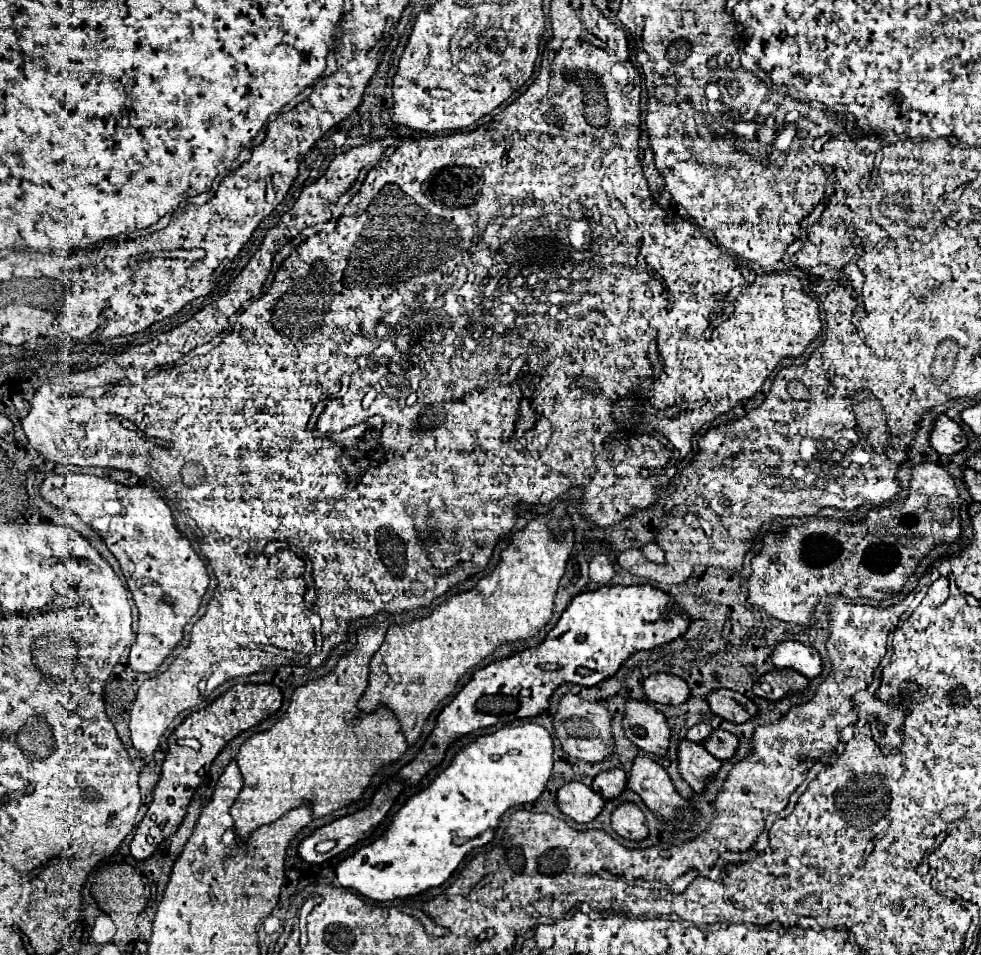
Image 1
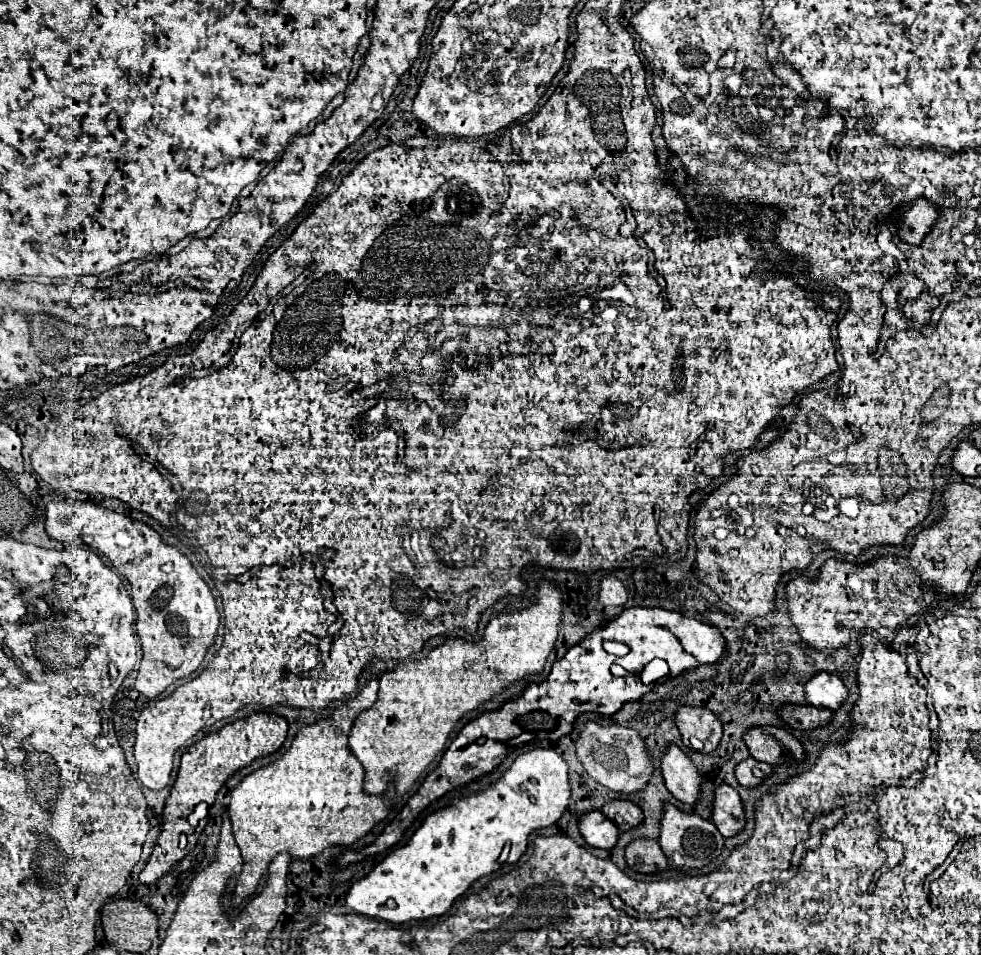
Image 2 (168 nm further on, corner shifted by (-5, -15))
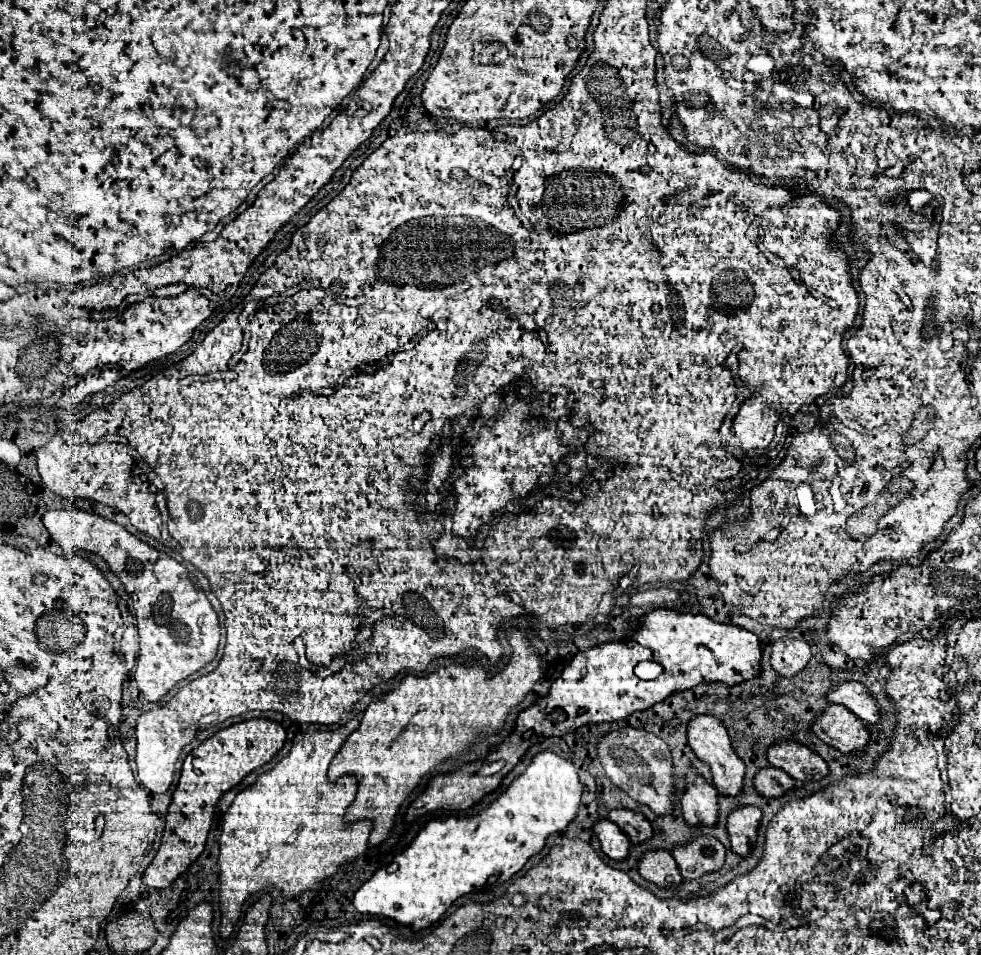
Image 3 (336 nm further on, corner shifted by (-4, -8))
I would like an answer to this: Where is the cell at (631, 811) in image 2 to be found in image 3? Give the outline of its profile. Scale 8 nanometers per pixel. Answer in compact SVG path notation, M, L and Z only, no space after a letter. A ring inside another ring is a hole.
M612 810L608 818L630 838L632 844L642 844L652 836L652 826L640 812Z

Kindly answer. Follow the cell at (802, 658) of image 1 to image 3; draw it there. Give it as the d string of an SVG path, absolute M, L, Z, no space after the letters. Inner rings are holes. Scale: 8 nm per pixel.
M844 682L836 688L832 688L826 698L832 704L846 706L850 712L854 712L866 724L878 724L880 722L878 706L876 706L874 698L870 696L870 690L860 682Z

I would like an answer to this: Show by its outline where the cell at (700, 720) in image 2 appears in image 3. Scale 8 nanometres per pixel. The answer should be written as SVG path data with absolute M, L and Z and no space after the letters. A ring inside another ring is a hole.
M694 716L688 724L688 744L692 748L692 752L710 766L712 776L714 776L714 788L718 790L718 794L724 796L738 796L742 792L744 786L744 774L746 774L746 764L744 760L740 760L740 756L736 756L736 752L732 750L728 732L724 728L724 724L714 718L714 716Z

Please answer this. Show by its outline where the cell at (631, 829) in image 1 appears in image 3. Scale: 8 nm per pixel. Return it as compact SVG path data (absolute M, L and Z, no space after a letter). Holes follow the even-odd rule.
M656 850L656 852L646 852L640 858L638 864L638 872L644 880L654 882L658 888L670 888L676 884L676 888L684 882L684 878L680 876L678 864L672 858L670 852L666 850Z

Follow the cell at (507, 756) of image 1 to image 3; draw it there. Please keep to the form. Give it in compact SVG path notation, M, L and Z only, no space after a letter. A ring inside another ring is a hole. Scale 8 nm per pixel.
M546 750L534 756L532 764L526 768L522 776L518 776L510 788L492 802L482 814L474 818L436 818L428 822L420 834L414 838L414 842L394 858L398 864L396 872L388 872L386 868L378 870L366 884L360 886L360 890L354 894L354 908L360 914L370 916L382 916L390 918L402 926L412 926L414 932L426 930L432 924L436 924L442 914L460 898L466 894L472 894L476 888L486 886L490 876L500 876L500 882L510 880L516 872L522 870L522 866L528 862L528 858L536 856L544 844L546 838L554 832L562 832L578 814L580 798L584 788L580 786L576 768L572 762L560 758L558 754Z

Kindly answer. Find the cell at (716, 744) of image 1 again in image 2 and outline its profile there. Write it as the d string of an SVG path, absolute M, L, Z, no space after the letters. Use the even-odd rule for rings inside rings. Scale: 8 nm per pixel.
M753 757L745 759L743 763L739 763L739 765L735 767L735 777L737 777L739 785L743 785L743 787L755 787L755 785L759 785L767 775L771 775L771 765L761 763L761 761L753 759Z

